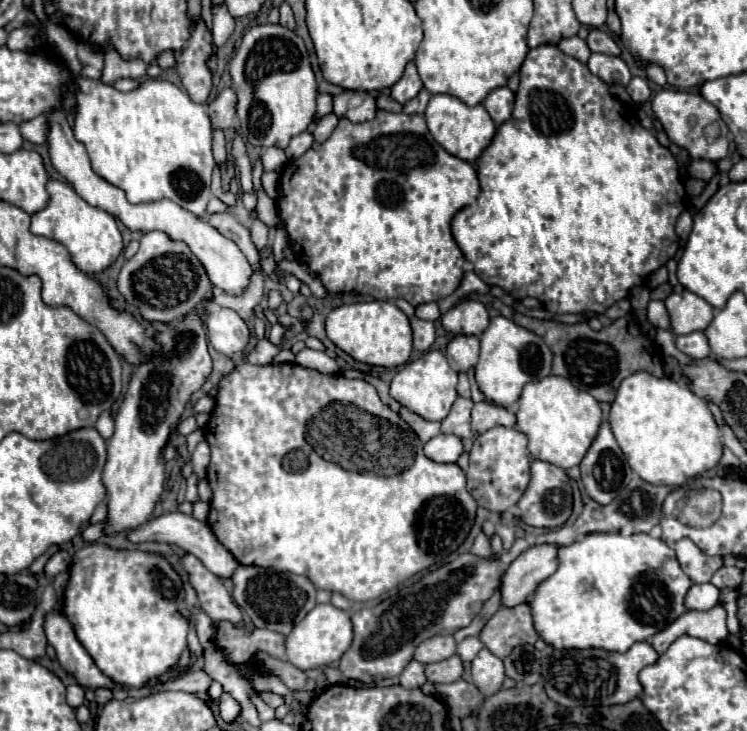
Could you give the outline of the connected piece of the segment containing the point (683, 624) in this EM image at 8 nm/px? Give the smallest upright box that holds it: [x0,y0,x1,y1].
[651,604,729,654]

